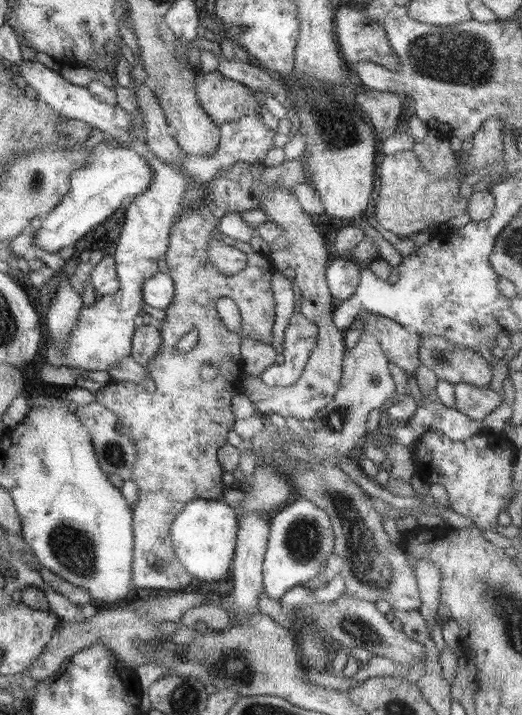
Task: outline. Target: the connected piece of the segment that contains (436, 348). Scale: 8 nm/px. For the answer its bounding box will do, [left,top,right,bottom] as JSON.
[420,336,492,388]

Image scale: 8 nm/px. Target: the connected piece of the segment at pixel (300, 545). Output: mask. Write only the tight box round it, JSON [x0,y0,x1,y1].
[262,498,336,602]

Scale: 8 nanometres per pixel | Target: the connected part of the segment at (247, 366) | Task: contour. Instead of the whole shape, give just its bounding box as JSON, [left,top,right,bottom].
[241,338,279,377]

